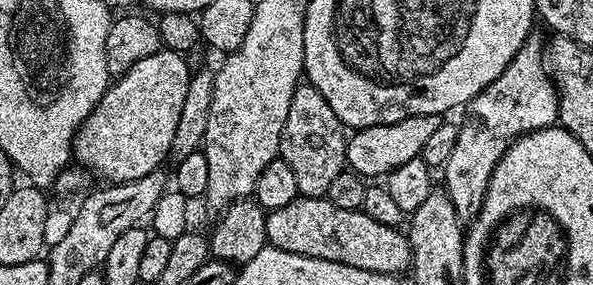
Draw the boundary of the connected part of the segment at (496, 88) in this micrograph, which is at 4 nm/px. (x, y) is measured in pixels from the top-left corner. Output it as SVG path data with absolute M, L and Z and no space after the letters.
M538 35L528 37L509 67L473 98L464 113L467 114L459 125L457 147L453 147L453 155L442 166L441 174L447 180L445 192L454 210L463 223L470 223L481 211L489 179L505 151L519 137L535 129L550 129L559 120L559 90L545 60L545 41L543 45Z

